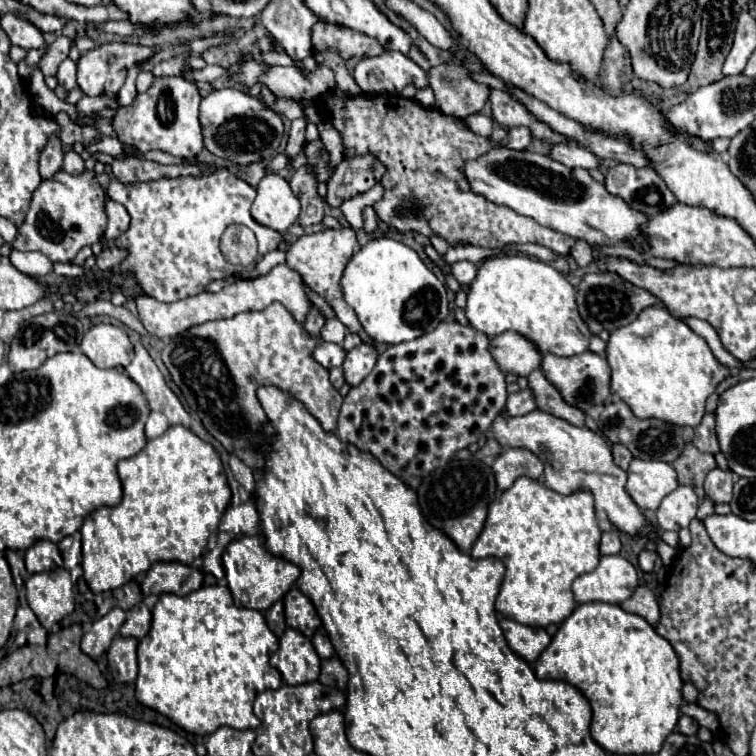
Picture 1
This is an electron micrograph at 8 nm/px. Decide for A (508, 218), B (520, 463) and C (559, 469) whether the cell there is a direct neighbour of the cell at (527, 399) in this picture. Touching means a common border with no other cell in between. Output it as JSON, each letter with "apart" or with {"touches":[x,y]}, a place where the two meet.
{"A":"apart","B":"apart","C":{"touches":[519,415]}}

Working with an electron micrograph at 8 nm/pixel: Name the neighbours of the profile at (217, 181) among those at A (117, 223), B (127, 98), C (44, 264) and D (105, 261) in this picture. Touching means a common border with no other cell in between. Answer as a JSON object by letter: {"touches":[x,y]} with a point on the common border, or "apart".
{"A":{"touches":[126,212]},"B":"apart","C":"apart","D":{"touches":[126,255]}}

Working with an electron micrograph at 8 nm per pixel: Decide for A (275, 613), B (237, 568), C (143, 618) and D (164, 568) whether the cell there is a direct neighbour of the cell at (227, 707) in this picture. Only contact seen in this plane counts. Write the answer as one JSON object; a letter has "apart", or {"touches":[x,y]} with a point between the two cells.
{"A":{"touches":[268,626]},"B":{"touches":[241,606]},"C":{"touches":[150,626]},"D":{"touches":[179,594]}}

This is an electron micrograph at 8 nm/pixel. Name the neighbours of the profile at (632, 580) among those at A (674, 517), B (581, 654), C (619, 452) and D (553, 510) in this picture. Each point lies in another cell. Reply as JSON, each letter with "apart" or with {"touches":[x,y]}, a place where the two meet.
{"A":"apart","B":{"touches":[598,600]},"C":"apart","D":{"touches":[578,576]}}

